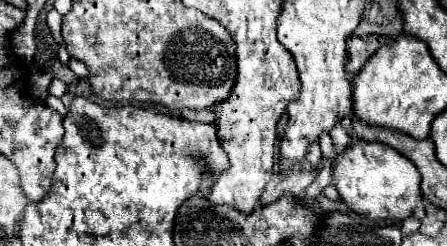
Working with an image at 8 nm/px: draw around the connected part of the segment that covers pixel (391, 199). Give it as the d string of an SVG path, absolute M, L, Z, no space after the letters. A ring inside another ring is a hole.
M358 139L350 143L336 159L332 171L334 187L342 201L358 215L368 219L402 221L406 217L424 219L424 197L420 191L420 173L412 161L384 143L368 143Z

